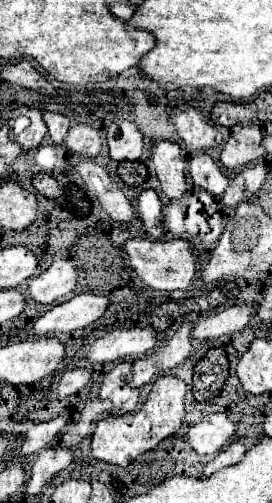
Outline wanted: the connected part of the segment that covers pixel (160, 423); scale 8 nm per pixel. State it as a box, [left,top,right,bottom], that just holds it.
[91,377,185,467]

